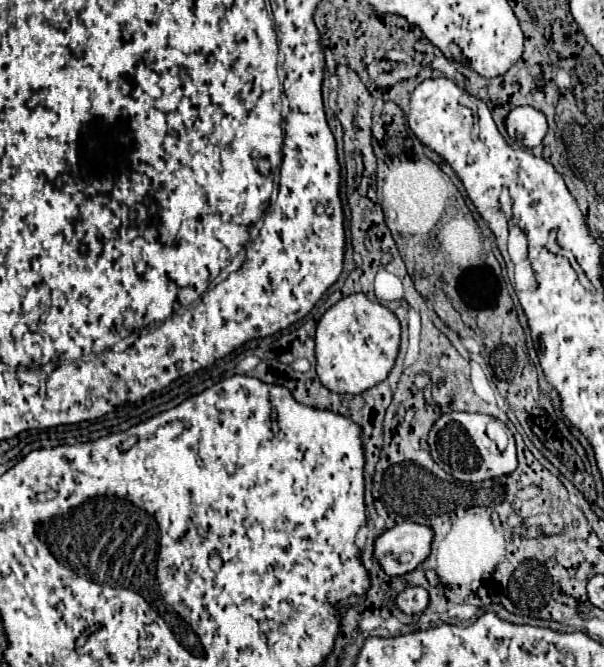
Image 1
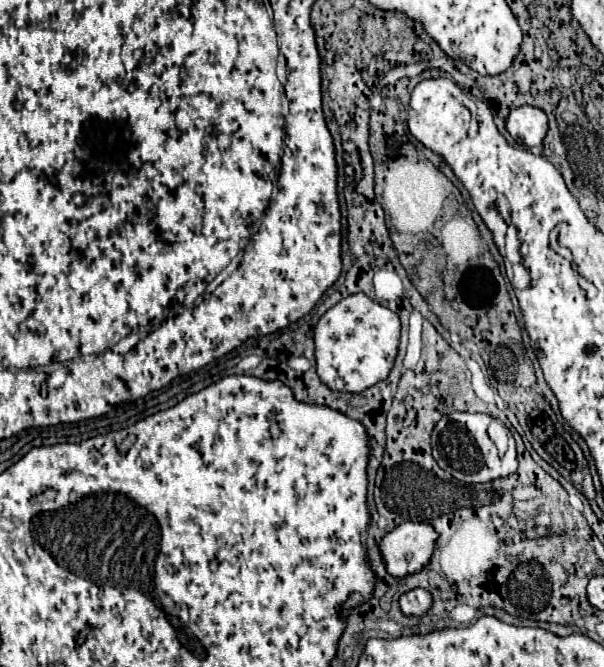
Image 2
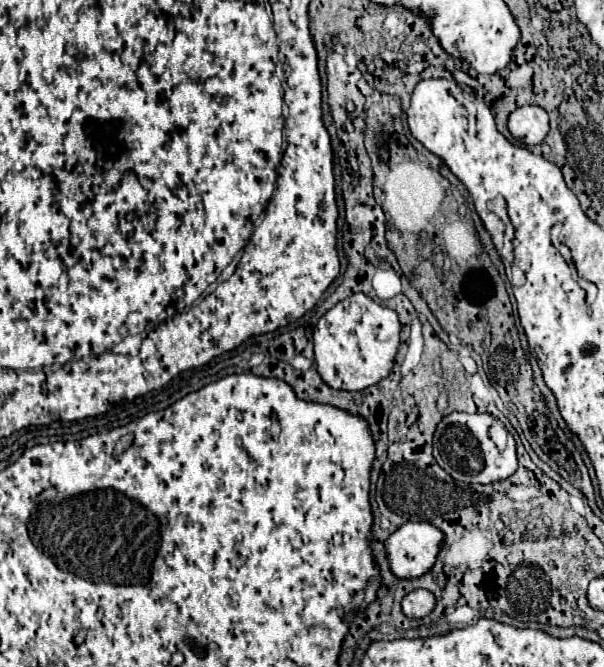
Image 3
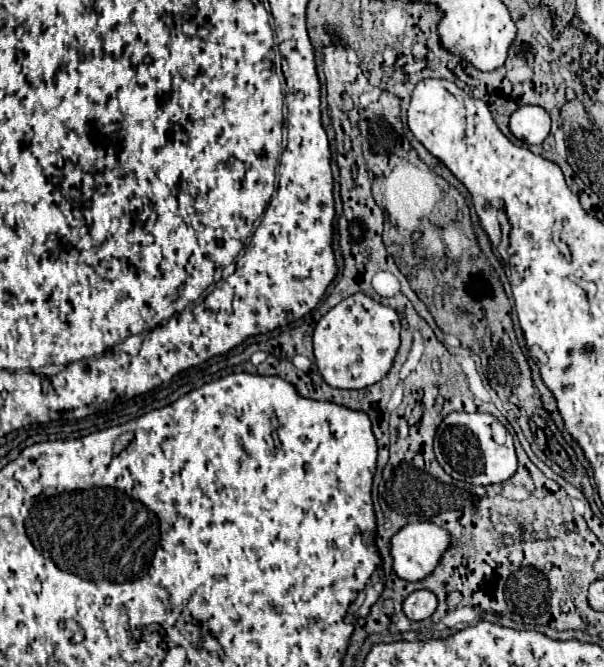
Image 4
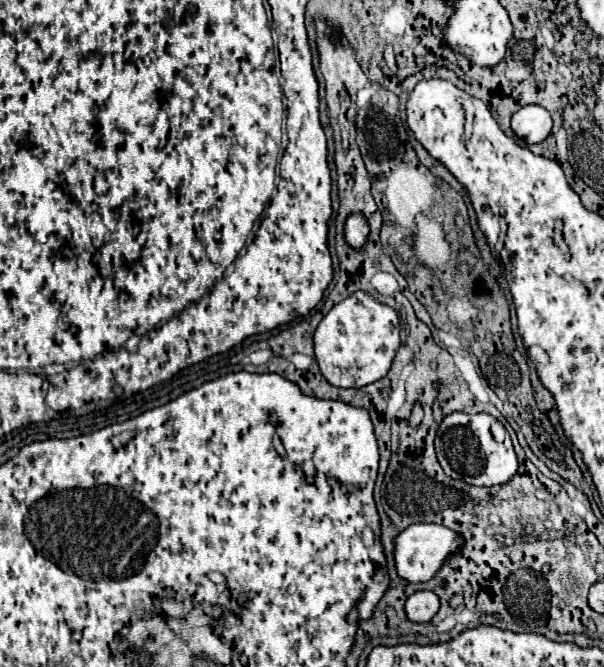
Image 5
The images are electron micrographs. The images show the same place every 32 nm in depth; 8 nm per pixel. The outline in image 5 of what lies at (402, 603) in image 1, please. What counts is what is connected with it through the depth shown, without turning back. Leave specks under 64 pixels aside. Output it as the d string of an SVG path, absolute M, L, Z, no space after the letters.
M420 590L414 592L406 600L406 616L410 622L420 622L426 624L434 618L434 614L440 610L440 600L434 592L430 590Z

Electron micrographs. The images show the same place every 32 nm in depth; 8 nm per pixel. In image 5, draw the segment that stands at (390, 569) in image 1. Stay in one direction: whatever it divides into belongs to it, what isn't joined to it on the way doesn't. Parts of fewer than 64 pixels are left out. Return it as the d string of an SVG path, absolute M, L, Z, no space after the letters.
M412 524L396 538L396 570L408 582L428 582L436 576L436 572L444 566L448 556L460 556L466 546L466 540L460 532L454 532L446 526L438 524Z

